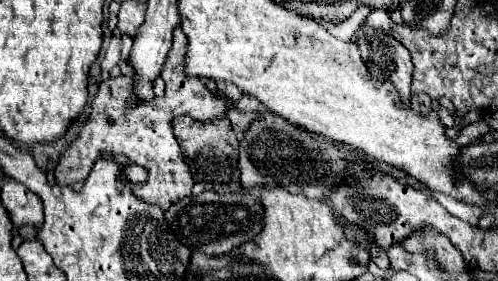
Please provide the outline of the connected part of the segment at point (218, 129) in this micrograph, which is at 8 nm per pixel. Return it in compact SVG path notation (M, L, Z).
M178 116L174 122L174 136L182 148L182 156L190 166L194 182L200 182L204 190L220 192L220 194L236 194L242 192L240 184L240 168L238 168L238 138L230 126L230 120L216 118L212 122L196 122L190 116Z

